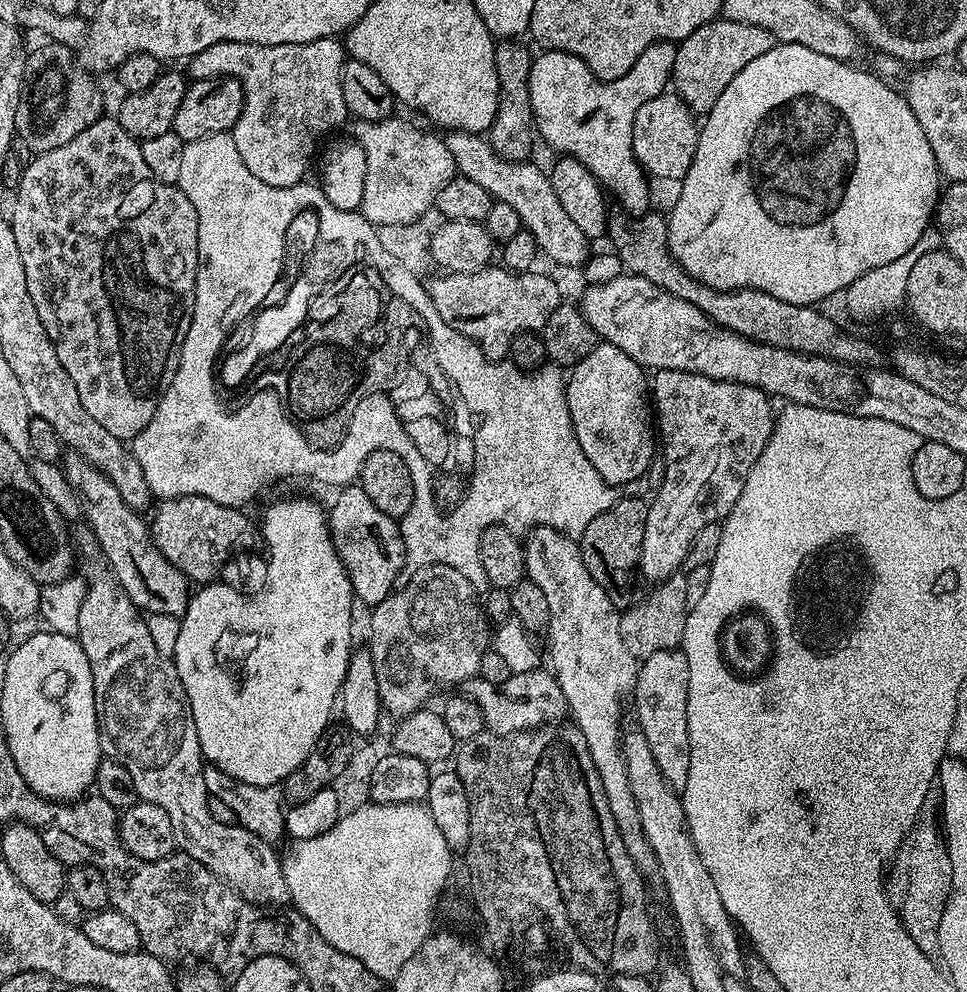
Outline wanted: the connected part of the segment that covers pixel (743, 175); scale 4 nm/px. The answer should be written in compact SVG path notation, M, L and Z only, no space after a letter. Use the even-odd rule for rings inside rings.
M777 43L775 48L766 50L766 54L762 54L762 58L754 58L754 62L750 62L750 66L742 69L734 78L734 82L730 82L730 86L726 86L726 90L722 90L722 98L718 98L718 102L714 102L714 106L703 117L694 162L690 162L690 170L684 175L683 181L679 185L679 188L681 187L680 197L677 198L676 205L672 208L672 216L667 217L668 245L672 251L672 257L682 266L682 270L686 270L686 274L690 274L698 282L702 282L719 292L753 288L754 290L762 290L782 302L816 306L821 303L819 300L824 300L827 296L834 295L835 292L843 293L855 280L862 278L862 274L866 274L874 266L886 266L886 262L895 262L897 258L902 258L902 254L906 254L906 250L910 250L914 246L914 242L918 242L918 238L922 238L924 231L930 227L937 201L942 193L942 177L936 165L934 150L930 150L930 142L926 142L926 134L922 134L922 126L918 126L918 118L914 118L914 110L910 110L907 95L903 91L895 92L886 81L879 80L878 77L871 76L870 73L863 72L860 68L852 67L856 66L843 60L826 58L826 54L818 54L818 50L810 50L806 46Z

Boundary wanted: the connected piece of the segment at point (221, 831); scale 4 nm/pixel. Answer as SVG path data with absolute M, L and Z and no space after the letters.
M105 574L88 584L88 593L78 613L78 639L90 662L90 674L94 678L101 753L129 772L136 795L141 801L154 803L166 810L173 826L176 847L183 855L202 862L206 870L223 880L243 900L263 902L268 906L283 905L289 899L289 894L278 852L276 856L277 849L239 824L223 824L210 815L209 795L204 781L206 761L200 753L194 714L186 698L186 690L178 678L178 670L169 657L158 654L154 638L150 638L147 619L134 606L134 602L130 602L128 595L111 575Z

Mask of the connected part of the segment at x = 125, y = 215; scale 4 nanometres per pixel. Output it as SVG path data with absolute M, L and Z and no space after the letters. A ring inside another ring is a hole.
M102 118L94 122L94 126L86 126L86 130L82 130L78 138L70 138L66 146L33 155L24 164L20 183L14 189L16 201L12 204L10 223L14 242L18 242L18 254L22 257L22 270L26 270L26 290L30 290L30 302L34 302L38 318L42 318L42 326L58 354L58 362L62 362L62 370L70 374L70 382L74 382L78 398L82 398L82 406L86 406L86 414L90 414L90 418L94 418L98 426L110 430L114 438L130 442L135 436L142 434L142 430L146 430L150 418L154 418L154 410L162 394L166 394L178 370L182 342L186 338L186 330L190 330L190 318L194 310L200 223L194 206L190 206L190 198L186 198L181 188L175 184L158 182L158 178L150 174L150 166L146 166L146 158L142 158L141 141L134 139L126 131L119 119L108 119Z

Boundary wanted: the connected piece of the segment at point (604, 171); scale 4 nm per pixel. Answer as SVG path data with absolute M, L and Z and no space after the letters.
M657 40L634 62L634 66L622 78L617 80L599 80L589 70L582 58L574 58L574 54L565 52L541 51L532 61L530 70L530 106L535 131L552 148L557 148L560 154L572 156L577 159L590 172L596 176L611 195L620 199L625 213L643 214L649 211L648 183L646 175L632 149L632 135L634 134L634 114L638 114L638 106L650 98L659 96L669 87L677 45L667 40Z

